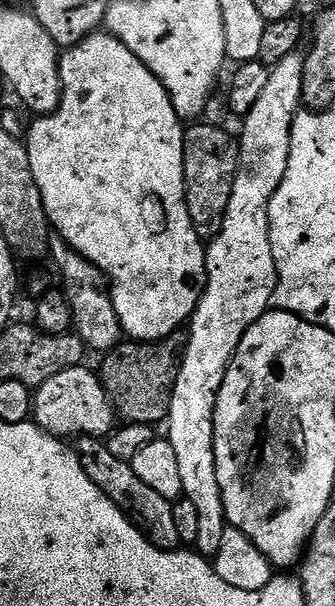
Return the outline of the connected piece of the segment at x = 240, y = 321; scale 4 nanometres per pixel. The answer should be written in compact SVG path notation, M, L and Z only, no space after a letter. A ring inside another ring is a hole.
M299 52L289 54L289 58L281 58L279 64L271 68L269 83L261 94L261 99L249 110L242 121L243 136L239 142L239 169L233 182L233 194L229 198L229 210L225 214L225 222L221 234L206 245L207 249L207 282L203 286L203 296L189 321L187 348L183 351L181 370L177 374L177 386L173 386L173 402L166 418L171 429L165 432L165 439L173 446L177 454L177 466L181 469L183 496L193 506L197 506L197 518L201 525L194 547L200 556L214 558L217 550L221 550L221 537L229 527L225 514L225 502L221 494L221 482L217 482L217 458L215 457L215 407L219 391L227 368L231 364L233 354L245 338L249 326L253 326L272 307L277 282L277 266L273 258L271 245L271 223L269 222L269 202L281 186L281 178L285 178L285 170L289 166L289 146L295 115L303 104L301 78L303 77L303 56Z

